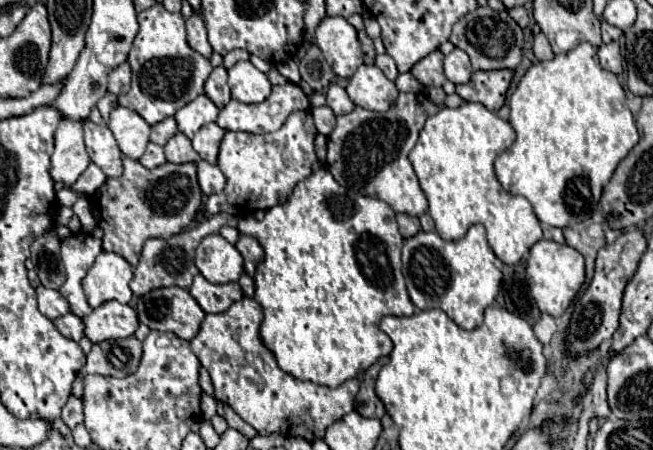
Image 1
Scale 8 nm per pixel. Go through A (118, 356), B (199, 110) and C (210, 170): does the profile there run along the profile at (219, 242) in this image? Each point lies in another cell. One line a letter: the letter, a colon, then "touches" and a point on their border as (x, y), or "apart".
A: apart
B: apart
C: apart

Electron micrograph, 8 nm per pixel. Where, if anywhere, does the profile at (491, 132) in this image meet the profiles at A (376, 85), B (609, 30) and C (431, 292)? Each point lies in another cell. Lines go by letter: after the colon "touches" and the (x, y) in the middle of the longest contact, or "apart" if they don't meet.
A: apart
B: apart
C: touches (467, 232)

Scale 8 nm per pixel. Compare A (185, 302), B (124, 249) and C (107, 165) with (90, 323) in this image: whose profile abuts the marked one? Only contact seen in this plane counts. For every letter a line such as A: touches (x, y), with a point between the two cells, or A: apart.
A: touches (136, 313)
B: apart
C: apart

